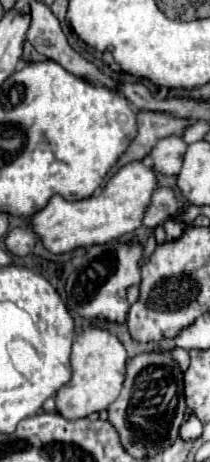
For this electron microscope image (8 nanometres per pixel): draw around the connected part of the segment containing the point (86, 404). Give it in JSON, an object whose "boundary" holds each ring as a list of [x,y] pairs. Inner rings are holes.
{"boundary":[[[98,326],[84,328],[74,340],[70,362],[72,380],[64,388],[60,388],[60,392],[56,392],[56,412],[74,420],[80,416],[90,416],[92,412],[106,410],[108,404],[112,404],[112,400],[116,400],[116,396],[120,394],[126,378],[128,354],[118,336]]]}

